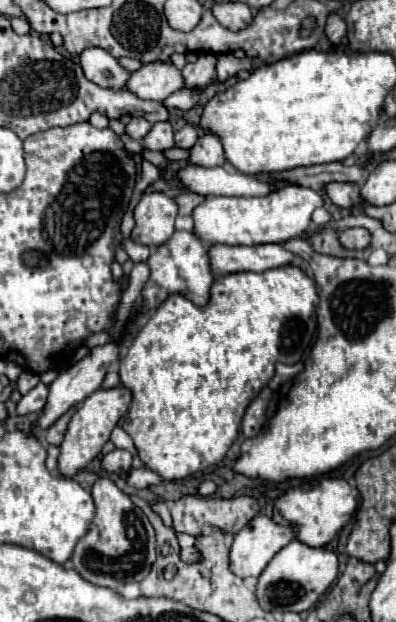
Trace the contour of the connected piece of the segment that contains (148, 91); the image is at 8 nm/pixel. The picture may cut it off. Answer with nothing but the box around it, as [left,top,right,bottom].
[125,62,183,100]

